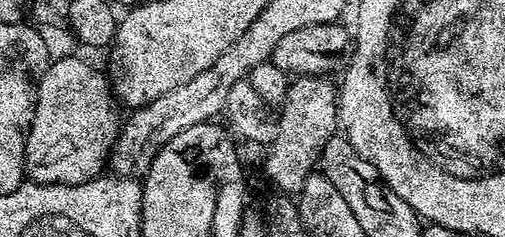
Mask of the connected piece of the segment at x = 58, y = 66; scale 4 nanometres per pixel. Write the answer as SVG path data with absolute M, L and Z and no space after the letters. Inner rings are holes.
M56 58L37 81L24 170L30 180L39 184L81 185L94 180L104 170L119 135L121 116L108 78L79 58Z

